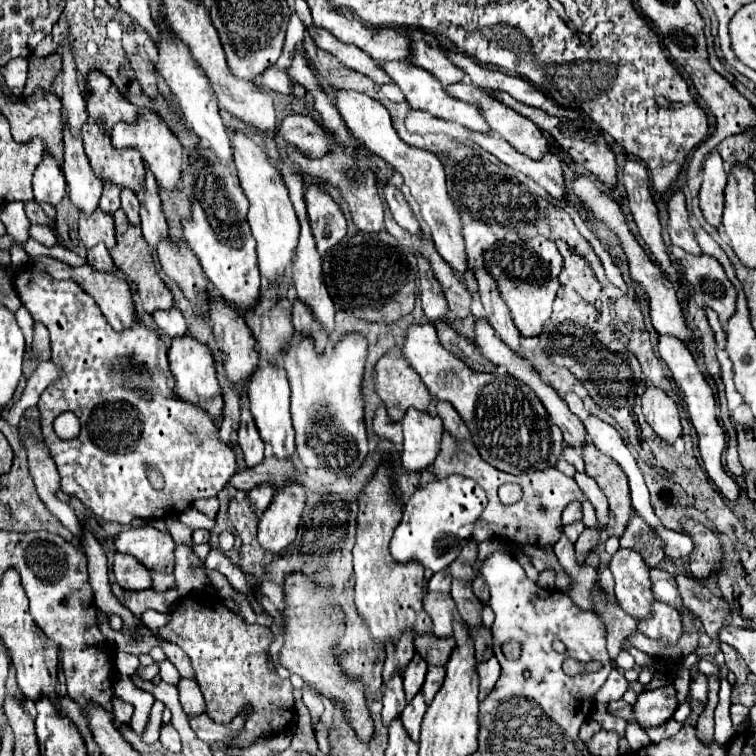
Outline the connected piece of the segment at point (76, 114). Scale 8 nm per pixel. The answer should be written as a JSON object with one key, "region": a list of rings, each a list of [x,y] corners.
{"region":[[[62,42],[62,48],[64,48],[62,74],[54,82],[54,94],[62,102],[66,126],[70,128],[70,132],[74,136],[80,138],[80,128],[88,122],[88,112],[84,108],[84,98],[82,98],[82,92],[78,86],[78,74],[76,74],[76,66],[74,66],[70,48],[66,42]]]}

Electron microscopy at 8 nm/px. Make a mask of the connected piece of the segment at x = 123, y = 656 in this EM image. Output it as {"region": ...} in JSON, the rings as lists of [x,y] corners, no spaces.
{"region":[[[119,652],[116,656],[115,663],[120,674],[131,676],[139,666],[139,659],[132,654]]]}

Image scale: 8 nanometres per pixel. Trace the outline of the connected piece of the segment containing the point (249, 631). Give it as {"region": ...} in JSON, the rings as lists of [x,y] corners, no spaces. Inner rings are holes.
{"region":[[[198,592],[180,598],[178,606],[172,610],[172,620],[160,628],[158,634],[168,642],[178,644],[190,656],[196,682],[206,702],[206,714],[212,716],[212,720],[230,724],[242,710],[244,700],[248,700],[254,704],[254,714],[244,724],[248,740],[252,740],[252,736],[274,734],[288,728],[294,718],[294,688],[290,680],[282,680],[268,668],[268,648],[274,642],[270,628],[248,624],[242,616],[224,606],[220,598]],[[274,684],[282,684],[282,688],[272,690]]]}

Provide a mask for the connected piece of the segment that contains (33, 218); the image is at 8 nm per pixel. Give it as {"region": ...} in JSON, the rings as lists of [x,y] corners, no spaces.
{"region":[[[32,200],[32,202],[26,202],[24,210],[26,210],[26,216],[28,216],[28,220],[30,220],[32,224],[48,224],[46,214],[42,212],[40,204],[36,204],[34,200]]]}

